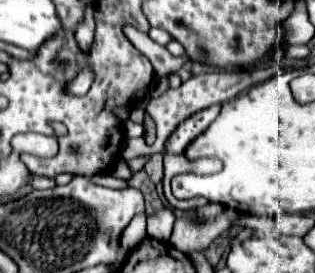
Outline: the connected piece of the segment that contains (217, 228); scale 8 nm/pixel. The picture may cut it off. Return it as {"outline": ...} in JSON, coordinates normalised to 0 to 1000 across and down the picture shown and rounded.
{"outline":[[[724,766],[717,780],[705,780],[705,795],[692,795],[692,810],[673,810],[667,824],[616,824],[616,810],[603,810],[603,788],[559,802],[540,894],[590,930],[648,916],[692,861],[705,861],[717,839],[730,839],[730,824],[749,795],[756,795],[756,780]]]}

